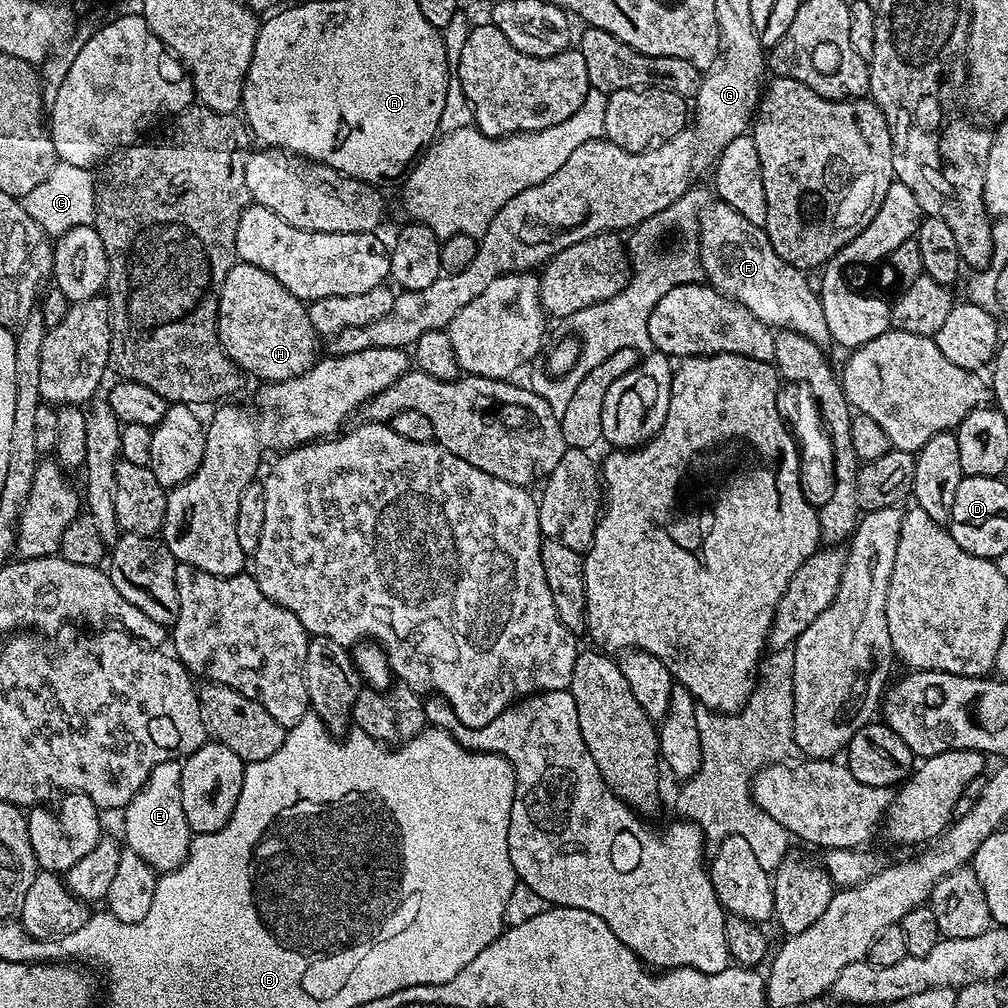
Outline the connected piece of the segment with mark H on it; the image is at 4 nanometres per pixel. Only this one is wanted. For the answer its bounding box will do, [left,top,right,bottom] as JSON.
[216,262,318,382]

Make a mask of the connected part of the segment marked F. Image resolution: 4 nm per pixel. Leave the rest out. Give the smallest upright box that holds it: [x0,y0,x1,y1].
[698,202,833,350]

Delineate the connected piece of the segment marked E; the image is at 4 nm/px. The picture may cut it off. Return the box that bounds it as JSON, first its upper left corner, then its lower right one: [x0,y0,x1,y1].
[122,760,194,874]

